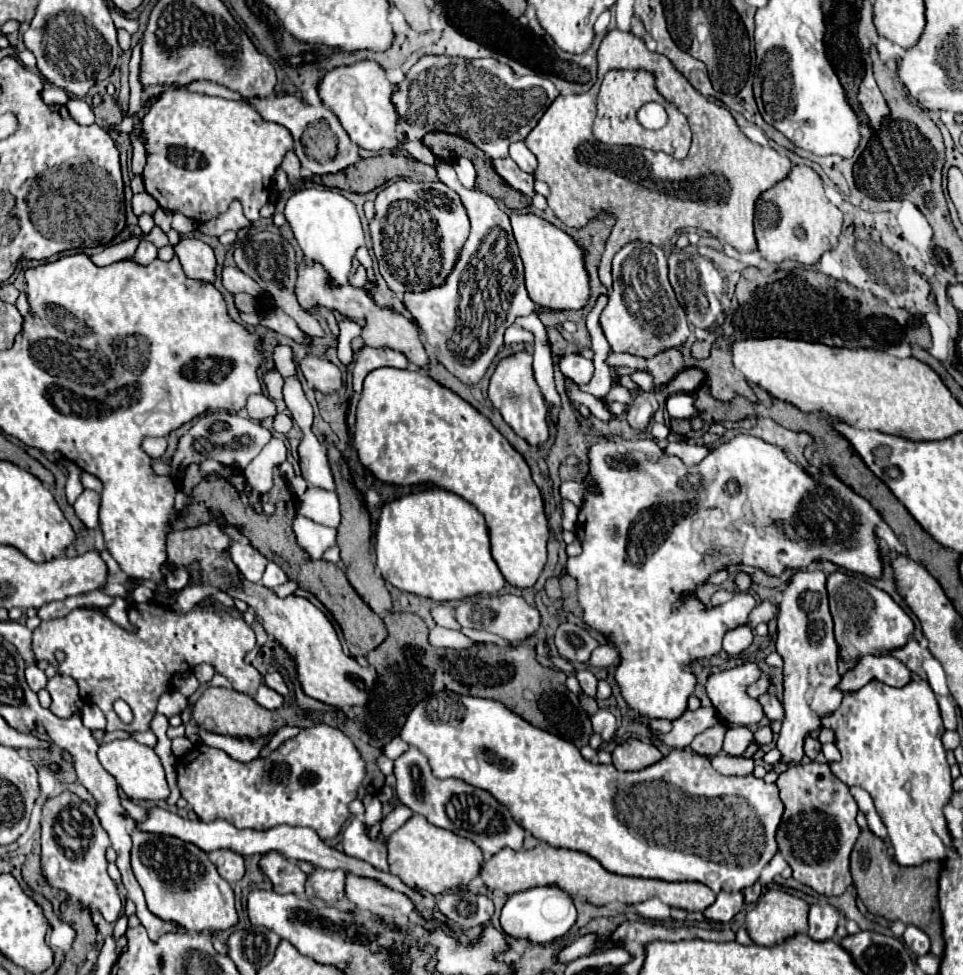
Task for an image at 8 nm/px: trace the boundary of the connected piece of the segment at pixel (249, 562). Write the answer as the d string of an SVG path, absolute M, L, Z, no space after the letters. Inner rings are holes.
M236 541L230 547L230 557L236 563L236 567L240 569L240 573L248 579L258 583L262 579L262 573L268 565L268 559L258 553L248 541Z

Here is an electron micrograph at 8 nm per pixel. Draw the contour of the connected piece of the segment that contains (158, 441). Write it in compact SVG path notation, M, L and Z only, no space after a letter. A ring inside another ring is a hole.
M148 437L142 445L144 445L144 451L146 451L148 455L160 459L160 457L164 455L164 451L166 451L166 437L156 437L156 439Z

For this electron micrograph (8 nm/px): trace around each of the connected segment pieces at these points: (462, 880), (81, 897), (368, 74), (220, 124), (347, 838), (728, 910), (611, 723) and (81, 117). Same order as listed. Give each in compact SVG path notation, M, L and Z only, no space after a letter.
M412 815L388 839L390 873L398 875L408 887L414 887L418 891L428 891L432 895L464 887L470 879L478 875L482 861L484 861L482 851L470 839L434 827L422 815Z
M64 791L58 797L44 801L40 853L42 875L50 887L64 891L70 899L80 901L90 913L98 911L108 923L114 923L120 915L122 901L106 873L106 847L110 847L110 839L102 829L94 807L84 803L78 795Z
M370 59L330 69L318 85L318 95L322 103L330 111L334 111L334 115L340 119L350 139L358 147L372 151L376 149L394 151L396 143L406 139L402 133L396 131L396 111L390 101L390 93L392 93L392 83L386 79L382 67Z
M186 89L164 91L154 99L142 119L142 139L148 157L142 173L146 191L160 203L162 209L182 213L194 223L204 223L206 219L224 213L232 201L240 201L244 215L250 221L256 221L260 207L268 203L274 169L282 163L284 153L294 145L286 127L264 121L250 105L190 93Z
M354 819L346 831L342 833L342 847L344 853L356 859L362 859L374 867L378 867L380 871L388 871L388 863L386 863L386 847L380 841L370 841L368 833L364 831L362 821Z
M718 893L716 901L704 909L704 915L712 921L730 921L736 913L742 911L744 895L742 893Z
M598 709L590 717L590 721L592 721L594 733L598 733L604 741L610 741L612 735L616 733L616 717L610 711L606 711L606 709Z
M70 97L68 103L66 103L66 109L70 111L70 117L72 117L76 123L80 123L80 125L92 125L92 123L94 123L92 107L90 107L84 99Z

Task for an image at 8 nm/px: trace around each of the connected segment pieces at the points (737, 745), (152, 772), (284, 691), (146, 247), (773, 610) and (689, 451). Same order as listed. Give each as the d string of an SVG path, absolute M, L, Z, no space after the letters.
M731 726L724 735L724 743L722 743L722 751L728 755L742 755L748 745L752 743L752 731L745 726Z
M118 739L112 743L102 743L98 749L98 759L102 767L116 779L118 787L132 801L156 801L166 799L170 795L162 763L152 747L136 743L132 739Z
M280 671L268 673L268 675L264 677L264 681L266 681L266 685L268 685L270 689L274 689L276 693L280 693L282 697L288 697L288 695L290 695L290 687L286 685L286 681L284 681L284 677L282 677Z
M144 239L144 241L140 241L140 245L138 245L136 253L132 255L132 259L138 261L138 263L142 263L142 265L146 265L146 263L150 263L150 261L156 259L156 251L158 251L158 249Z
M762 601L760 605L756 605L756 609L750 613L750 619L748 619L748 627L754 629L758 623L768 623L772 617L776 617L778 613L778 607L768 603L768 601Z
M668 443L666 449L664 449L666 455L676 455L678 459L682 459L686 465L696 465L700 463L706 455L708 455L708 447L704 445L688 445L688 443Z

